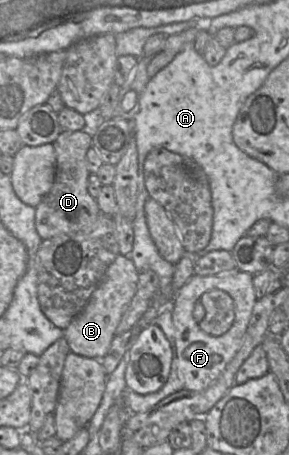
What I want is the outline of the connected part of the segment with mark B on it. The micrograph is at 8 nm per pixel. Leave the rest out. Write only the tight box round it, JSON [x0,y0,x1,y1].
[63,254,139,359]

